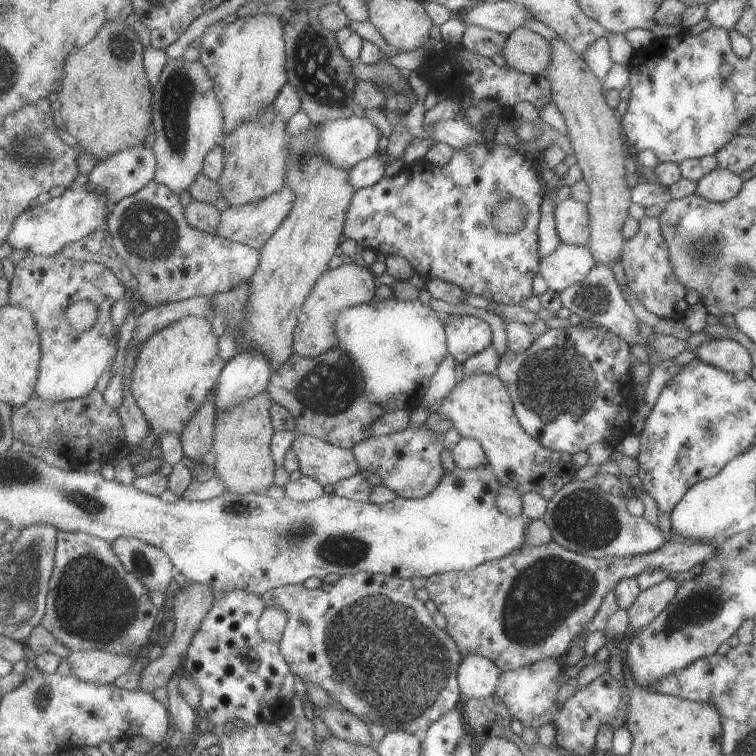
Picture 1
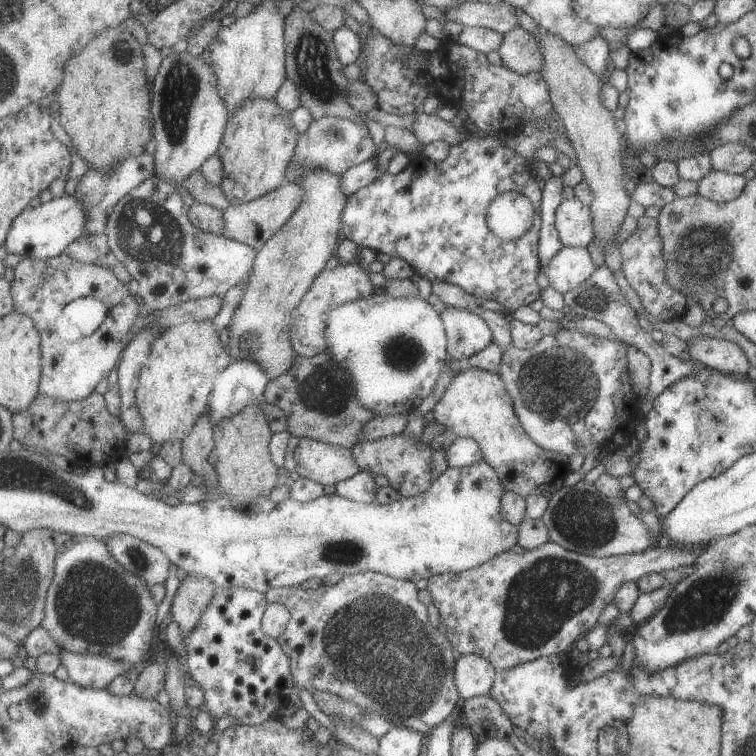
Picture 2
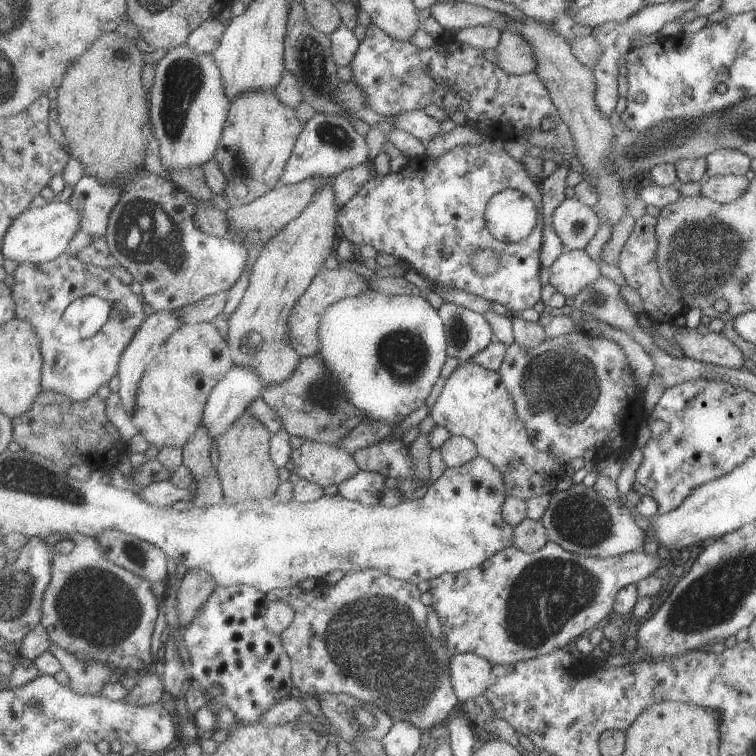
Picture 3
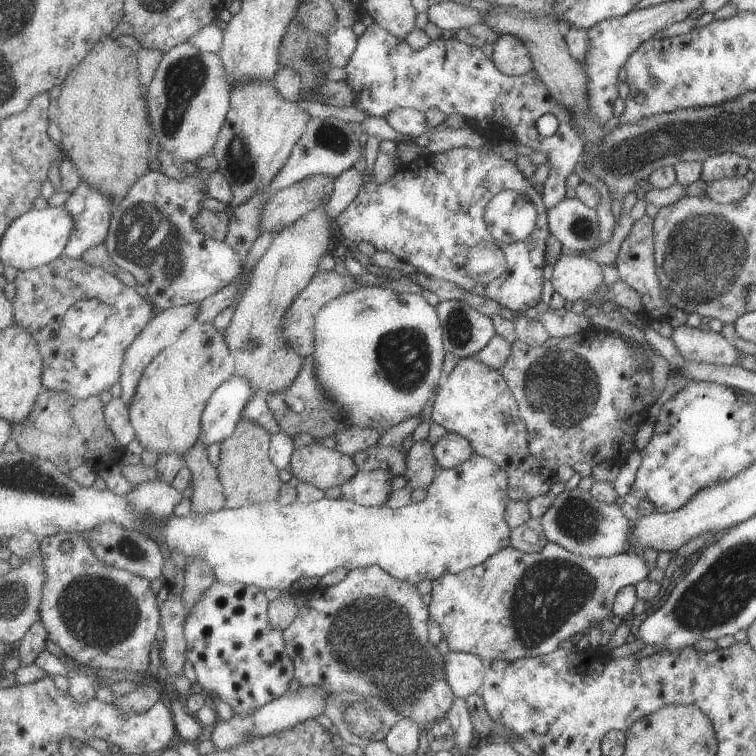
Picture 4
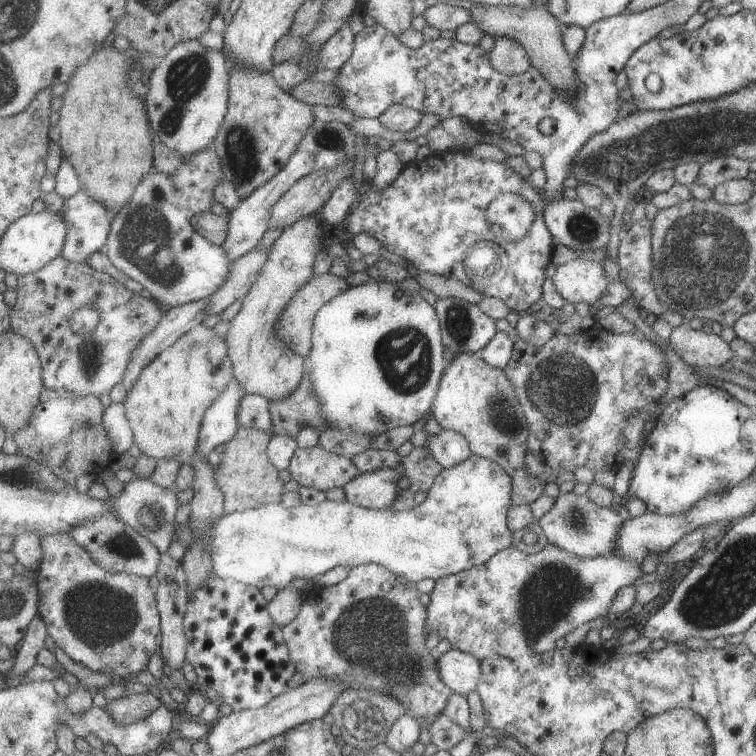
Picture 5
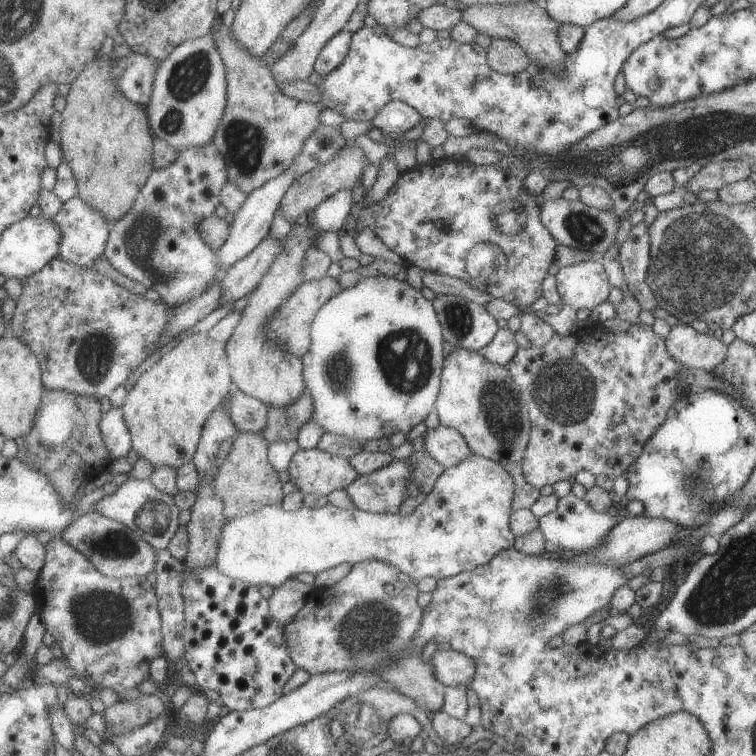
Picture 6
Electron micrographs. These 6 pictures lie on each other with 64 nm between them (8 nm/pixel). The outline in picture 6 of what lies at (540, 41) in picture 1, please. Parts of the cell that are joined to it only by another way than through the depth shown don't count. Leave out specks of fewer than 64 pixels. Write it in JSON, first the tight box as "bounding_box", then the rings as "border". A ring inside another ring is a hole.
{"bounding_box":[487,39,531,75],"border":[[[492,39],[487,49],[489,66],[498,73],[518,75],[531,63],[528,52],[514,40]]]}

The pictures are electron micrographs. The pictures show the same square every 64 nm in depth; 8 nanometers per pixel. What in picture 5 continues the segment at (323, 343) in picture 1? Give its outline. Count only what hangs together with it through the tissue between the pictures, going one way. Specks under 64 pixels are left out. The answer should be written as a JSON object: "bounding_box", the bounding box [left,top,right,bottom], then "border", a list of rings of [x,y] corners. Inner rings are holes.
{"bounding_box":[278,273,351,360],"border":[[[328,273],[323,274],[323,276],[313,276],[309,284],[305,288],[301,288],[300,292],[297,292],[297,296],[293,298],[292,303],[281,314],[278,324],[279,336],[285,340],[286,344],[289,344],[293,352],[306,360],[310,357],[313,350],[313,332],[317,314],[321,311],[321,308],[325,307],[325,304],[348,292],[349,288],[351,286],[349,286],[346,278],[339,278]]]}

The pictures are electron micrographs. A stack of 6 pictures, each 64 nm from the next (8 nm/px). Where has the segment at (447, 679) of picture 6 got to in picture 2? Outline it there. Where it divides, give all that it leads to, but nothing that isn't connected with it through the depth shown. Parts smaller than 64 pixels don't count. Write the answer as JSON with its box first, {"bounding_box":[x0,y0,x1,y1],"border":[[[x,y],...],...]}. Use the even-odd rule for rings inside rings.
{"bounding_box":[456,654,496,700],"border":[[[478,654],[461,655],[456,660],[456,685],[465,700],[489,695],[496,682],[496,666]]]}

